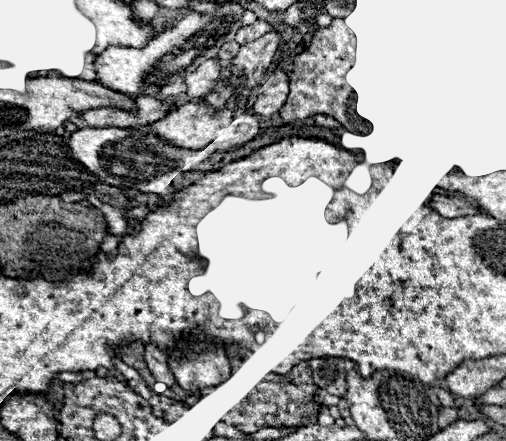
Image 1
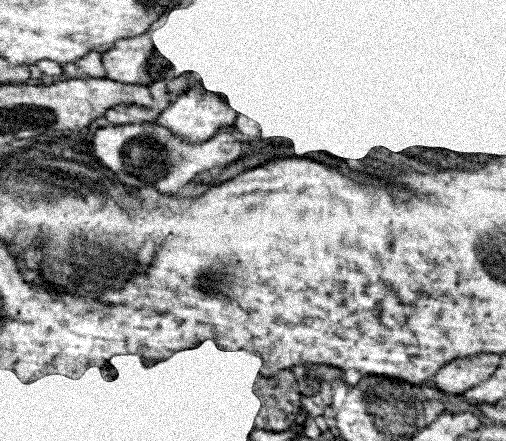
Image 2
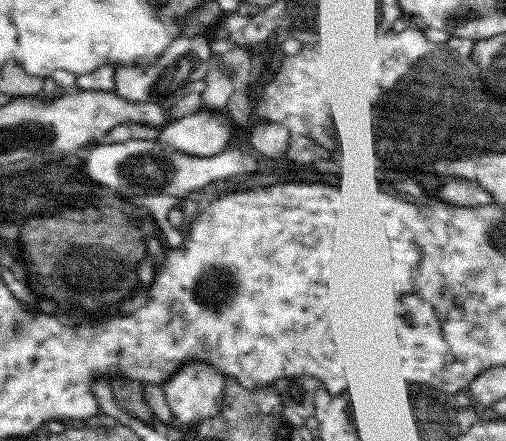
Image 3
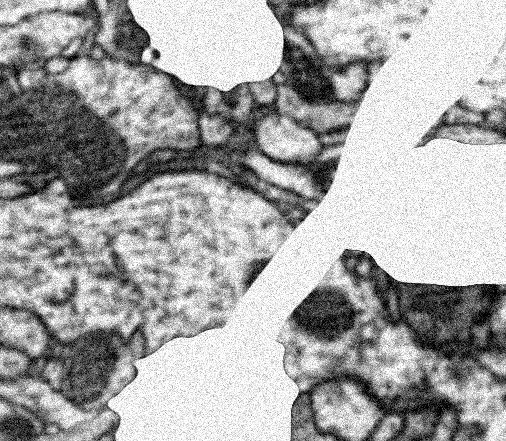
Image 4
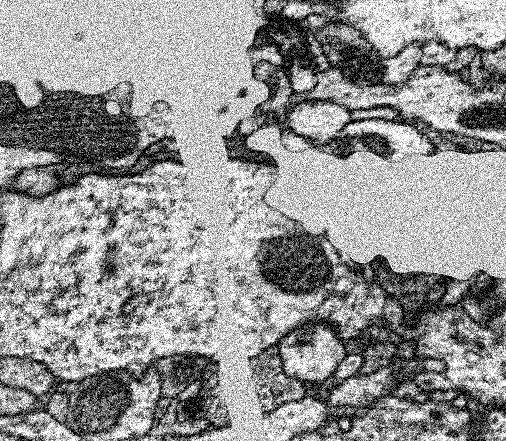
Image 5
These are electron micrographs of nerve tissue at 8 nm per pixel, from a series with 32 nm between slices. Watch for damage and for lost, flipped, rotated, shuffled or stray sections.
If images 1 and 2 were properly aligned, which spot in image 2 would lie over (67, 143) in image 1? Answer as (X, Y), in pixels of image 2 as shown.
(94, 142)

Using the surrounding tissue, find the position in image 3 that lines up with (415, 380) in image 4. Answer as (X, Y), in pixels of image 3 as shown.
(132, 348)

